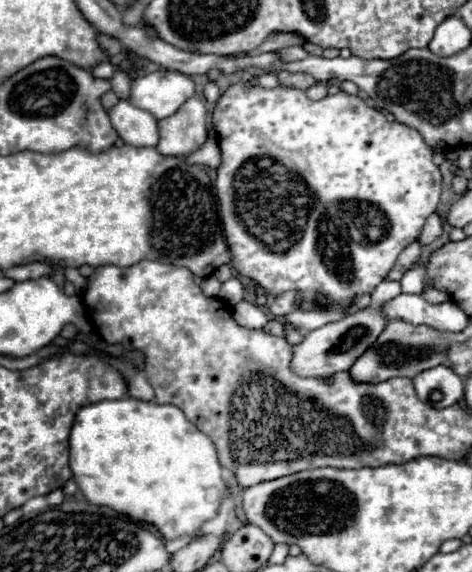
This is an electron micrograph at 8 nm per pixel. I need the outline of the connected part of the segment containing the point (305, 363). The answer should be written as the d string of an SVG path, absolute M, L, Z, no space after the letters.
M382 281L376 289L374 289L374 295L372 295L372 301L368 307L360 309L360 311L354 311L350 315L346 315L344 319L340 321L332 321L332 323L326 323L324 327L320 329L314 329L310 333L304 335L304 339L296 345L292 345L292 361L290 361L290 369L296 373L296 375L302 375L302 377L330 377L338 371L348 371L350 365L378 339L378 335L382 333L384 325L386 325L386 319L382 319L382 295L398 295L402 293L402 287L400 287L400 281Z

